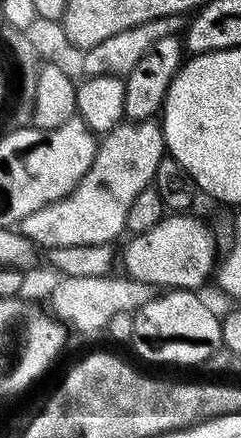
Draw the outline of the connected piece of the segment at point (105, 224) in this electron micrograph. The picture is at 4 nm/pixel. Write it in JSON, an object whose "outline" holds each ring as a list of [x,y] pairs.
{"outline":[[[145,119],[139,123],[133,121],[118,123],[116,129],[101,136],[96,157],[92,161],[92,169],[84,173],[84,177],[72,189],[72,193],[68,193],[60,201],[52,201],[44,205],[44,209],[36,209],[36,213],[28,213],[28,217],[24,217],[20,224],[22,235],[42,249],[64,245],[113,244],[114,238],[126,231],[126,218],[132,201],[136,201],[136,196],[144,193],[144,189],[153,184],[156,165],[160,165],[166,154],[166,138],[162,132],[161,122]]]}

